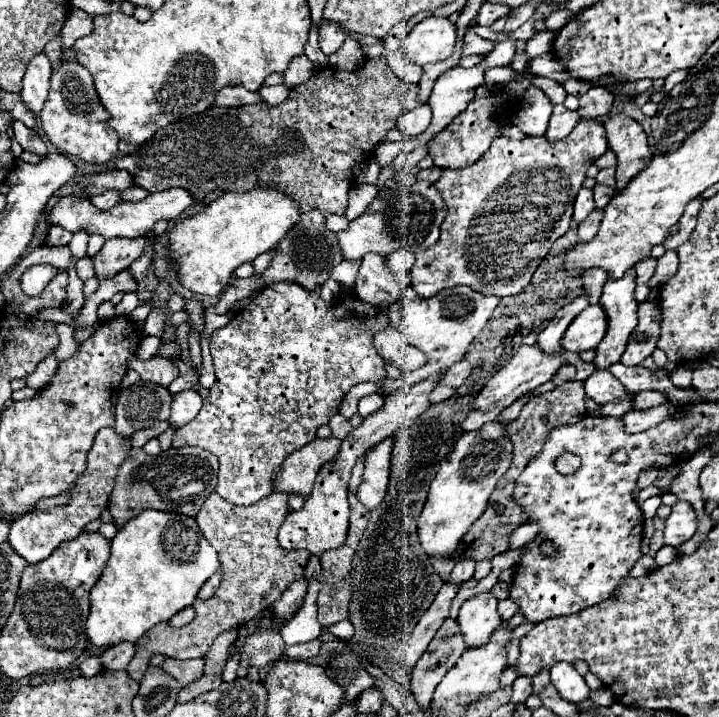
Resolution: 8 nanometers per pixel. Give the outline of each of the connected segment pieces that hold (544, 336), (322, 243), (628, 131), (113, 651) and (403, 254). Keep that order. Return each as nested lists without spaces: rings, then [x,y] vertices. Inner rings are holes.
[[[582,294],[580,298],[574,298],[570,304],[566,304],[564,308],[558,310],[558,314],[554,316],[554,320],[548,322],[548,326],[538,334],[538,346],[540,350],[548,352],[548,354],[558,354],[562,352],[560,346],[560,338],[566,332],[566,328],[570,326],[570,322],[584,310],[588,308],[588,298],[586,294]]]
[[[320,210],[304,212],[300,220],[294,224],[294,228],[288,230],[288,236],[284,236],[284,240],[280,240],[280,244],[274,248],[274,258],[270,266],[266,268],[266,272],[260,276],[244,278],[244,280],[234,280],[232,286],[228,286],[228,290],[222,294],[220,302],[216,304],[216,314],[226,314],[234,306],[234,302],[248,298],[260,286],[270,286],[274,282],[298,282],[300,286],[312,290],[314,286],[320,286],[330,278],[330,270],[336,264],[340,264],[342,258],[344,254],[340,252],[336,232],[326,228],[324,214]]]
[[[612,116],[604,122],[610,150],[618,158],[616,192],[622,190],[640,170],[644,170],[652,158],[648,138],[642,126],[630,116]]]
[[[120,642],[120,644],[102,652],[100,664],[106,670],[124,670],[126,664],[132,660],[132,656],[134,656],[134,644],[132,642]]]
[[[400,250],[400,252],[392,254],[392,256],[388,256],[388,266],[390,266],[390,270],[394,274],[400,274],[400,272],[408,274],[412,270],[412,266],[414,266],[414,254],[408,252],[408,250]]]

